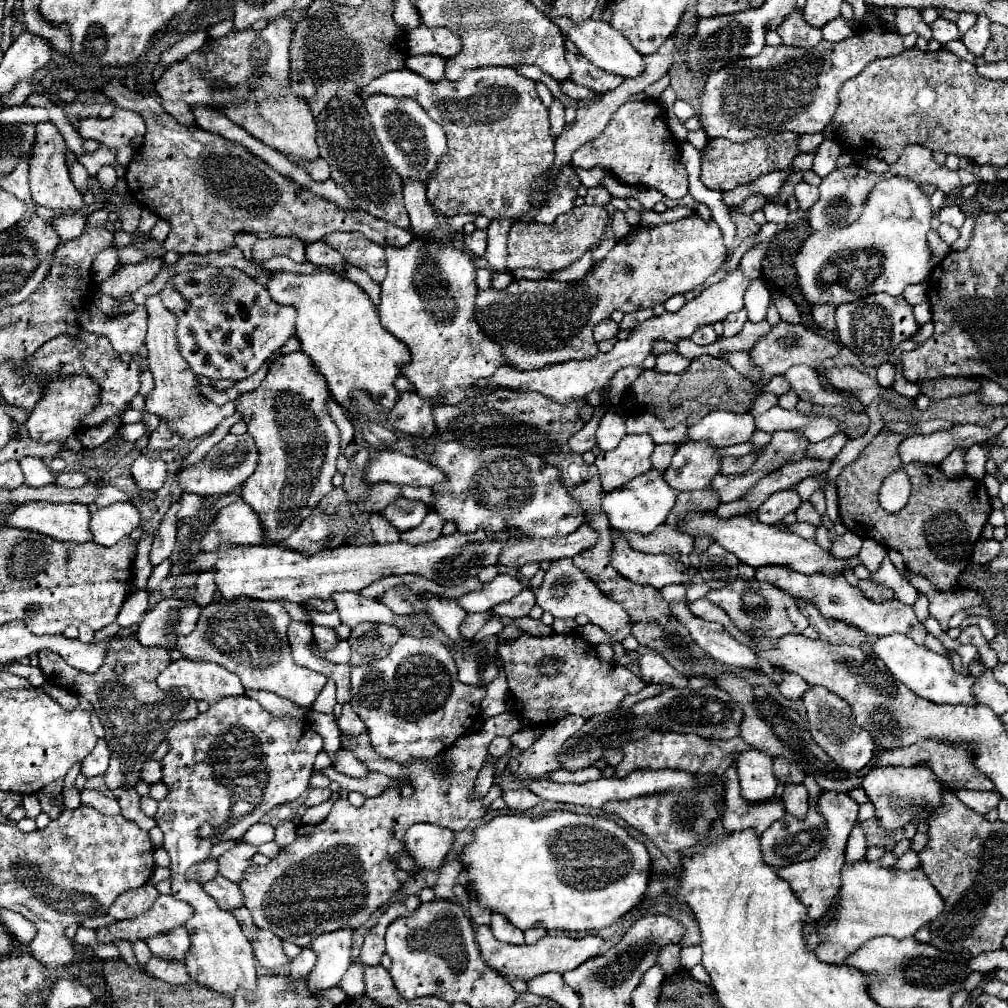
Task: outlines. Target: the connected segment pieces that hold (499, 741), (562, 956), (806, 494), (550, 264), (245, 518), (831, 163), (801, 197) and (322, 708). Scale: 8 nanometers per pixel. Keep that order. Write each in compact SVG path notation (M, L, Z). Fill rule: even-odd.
M497 737L497 739L493 739L489 743L489 755L495 757L495 759L499 759L499 757L503 757L511 748L511 741L507 737Z
M479 925L475 929L475 941L485 959L485 965L489 965L507 983L511 983L513 979L529 981L529 979L533 979L541 973L549 973L549 971L557 971L557 973L573 971L587 959L599 955L599 945L603 943L603 939L597 935L585 935L579 939L567 937L567 935L547 935L535 945L507 945L507 943L497 943L497 939L493 939L491 929L487 925Z
M809 477L809 479L801 479L799 483L795 483L795 485L793 485L793 489L801 495L801 499L803 499L803 501L809 501L811 493L813 493L813 491L817 491L817 489L821 489L821 483L819 483L817 479Z
M591 205L573 207L573 211L557 219L555 227L541 227L541 223L533 223L533 225L513 223L509 231L505 265L509 271L521 269L521 267L539 267L545 271L559 271L567 267L569 263L577 261L585 251L595 249L605 239L609 223L611 223L611 211L603 205L601 207L591 207Z
M243 499L221 509L217 517L205 527L199 539L201 551L211 551L221 543L233 543L233 545L265 543L261 521L257 519L257 515L253 515L251 507L247 507Z
M825 139L815 153L813 167L811 167L819 177L827 177L831 171L837 169L837 141Z
M799 183L795 187L795 199L797 199L799 209L807 211L807 209L811 209L817 203L819 187L813 187L813 185L807 185L807 183Z
M327 679L327 685L323 687L321 695L317 697L317 701L313 703L313 711L319 713L333 713L335 707L335 683L331 679Z

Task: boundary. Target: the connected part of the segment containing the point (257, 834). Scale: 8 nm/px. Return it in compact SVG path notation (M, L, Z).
M257 823L257 825L253 825L253 827L245 833L245 841L251 843L251 845L263 845L263 843L273 841L273 833L275 833L275 829L273 829L271 825Z

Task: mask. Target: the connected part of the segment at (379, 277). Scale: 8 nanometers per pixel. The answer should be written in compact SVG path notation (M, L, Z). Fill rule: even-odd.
M333 233L325 241L337 249L351 265L363 269L371 275L375 283L381 284L385 279L385 251L381 245L371 243L365 235L357 233Z

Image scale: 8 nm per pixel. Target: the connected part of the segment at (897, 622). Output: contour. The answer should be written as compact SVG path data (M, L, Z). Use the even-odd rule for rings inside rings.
M761 567L755 571L759 581L767 581L771 585L775 585L777 589L785 591L787 595L795 597L795 599L809 599L815 603L815 607L821 611L821 615L825 619L835 619L835 621L843 621L851 627L857 627L861 631L865 631L867 635L891 635L891 633L903 633L907 637L911 637L913 641L917 641L919 645L925 643L925 627L917 621L913 607L901 603L901 601L885 601L885 603L875 603L871 599L867 599L857 587L851 587L847 583L845 577L841 579L825 579L825 575L801 575L795 571L789 571L787 567Z

